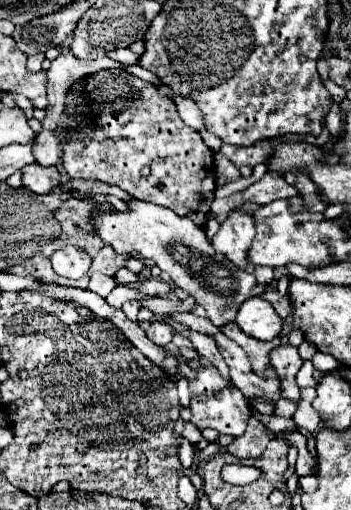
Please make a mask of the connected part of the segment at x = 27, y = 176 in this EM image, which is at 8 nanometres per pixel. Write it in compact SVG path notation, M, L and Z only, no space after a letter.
M28 164L22 170L22 184L34 194L46 194L60 186L60 172L56 166L42 168L40 164Z

